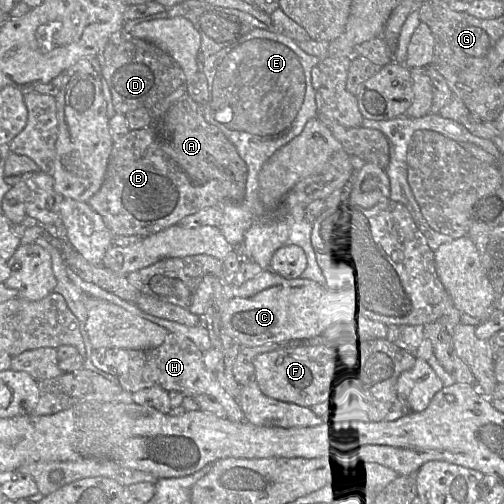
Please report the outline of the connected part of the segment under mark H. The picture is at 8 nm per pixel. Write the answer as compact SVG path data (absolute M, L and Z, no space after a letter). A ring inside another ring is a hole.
M169 332L164 342L154 349L93 349L91 360L96 368L116 376L121 388L130 393L159 387L166 391L180 392L185 397L205 394L212 396L222 405L228 420L234 422L244 420L237 399L230 397L220 386L216 374L206 368L203 362L203 352L191 340L180 334Z

